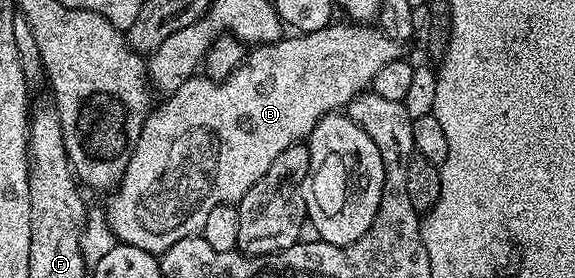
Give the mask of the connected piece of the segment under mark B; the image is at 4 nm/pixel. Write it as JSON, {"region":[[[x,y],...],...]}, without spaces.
{"region":[[[344,21],[345,23],[337,22],[330,22],[328,27],[318,31],[309,29],[304,33],[293,33],[290,39],[282,37],[276,43],[254,46],[246,54],[245,61],[240,63],[237,69],[232,71],[225,79],[218,81],[208,77],[194,77],[183,81],[183,85],[179,85],[179,89],[172,91],[166,98],[169,100],[158,111],[156,108],[146,119],[139,141],[131,153],[131,161],[127,161],[127,169],[123,173],[121,182],[108,196],[108,199],[110,199],[109,203],[107,202],[107,218],[114,238],[127,245],[135,245],[144,251],[164,253],[171,245],[175,245],[175,241],[183,241],[183,237],[200,235],[203,225],[207,222],[207,216],[211,213],[211,209],[215,209],[215,205],[223,205],[224,203],[236,205],[240,203],[242,197],[247,193],[247,189],[251,189],[251,185],[255,185],[255,181],[259,181],[259,177],[263,177],[263,173],[267,173],[267,169],[271,169],[275,157],[279,157],[279,153],[283,153],[283,149],[287,149],[293,143],[308,140],[309,135],[315,129],[315,125],[324,115],[332,115],[348,108],[349,102],[356,99],[372,84],[375,73],[379,73],[379,69],[383,69],[383,65],[402,58],[402,44],[397,43],[391,37],[387,37],[376,26],[354,25],[349,21]]]}

